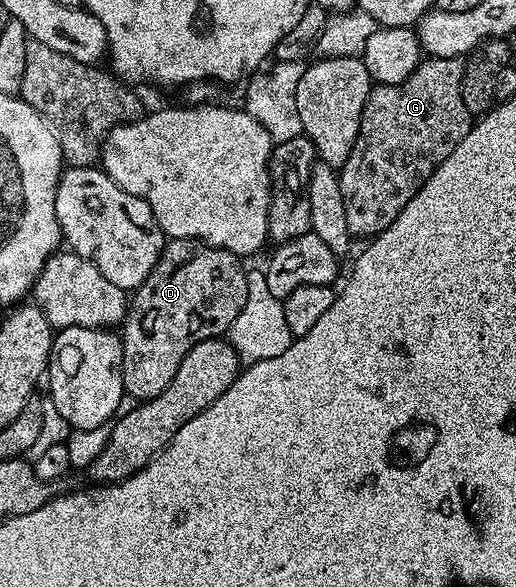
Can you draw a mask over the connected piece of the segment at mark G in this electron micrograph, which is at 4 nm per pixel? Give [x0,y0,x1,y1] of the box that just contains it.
[338,57,470,235]

